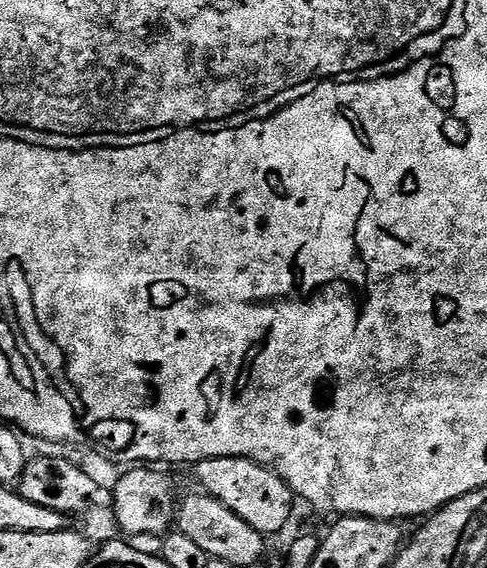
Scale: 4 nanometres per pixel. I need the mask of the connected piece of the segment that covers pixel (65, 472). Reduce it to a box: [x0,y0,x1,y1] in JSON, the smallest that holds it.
[17,457,115,518]

